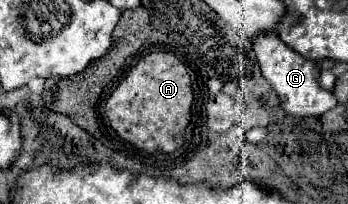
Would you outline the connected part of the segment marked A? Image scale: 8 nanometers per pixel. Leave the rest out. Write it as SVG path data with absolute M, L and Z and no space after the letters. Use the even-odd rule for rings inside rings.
M151 52L145 58L141 58L137 62L137 66L131 68L131 72L127 74L129 84L125 90L125 96L121 98L121 86L115 88L115 92L111 94L111 98L105 104L105 114L109 118L111 128L127 142L131 142L133 146L137 146L139 150L147 150L153 152L157 148L161 148L163 152L173 152L179 146L183 146L185 142L185 130L191 122L191 79L187 68L183 66L183 62L167 52Z

